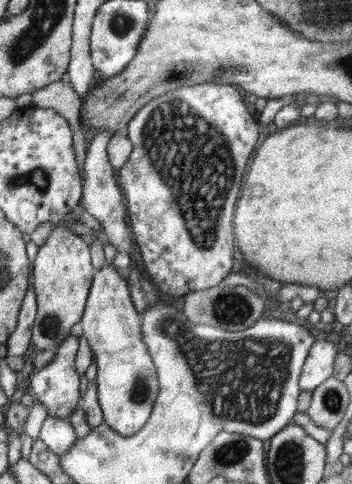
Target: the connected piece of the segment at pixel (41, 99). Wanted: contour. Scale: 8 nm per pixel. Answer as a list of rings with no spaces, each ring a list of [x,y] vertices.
[[[63,81],[52,82],[31,93],[33,100],[31,105],[40,106],[44,109],[53,109],[56,113],[62,114],[71,129],[73,148],[75,149],[75,161],[79,168],[81,184],[84,185],[85,175],[83,164],[86,158],[85,131],[80,127],[80,112],[82,98],[73,90],[69,83]]]

